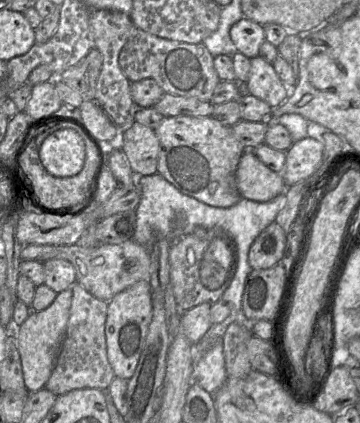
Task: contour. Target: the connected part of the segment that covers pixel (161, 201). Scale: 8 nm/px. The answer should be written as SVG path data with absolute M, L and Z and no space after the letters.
M158 173L149 176L137 176L137 185L140 189L141 198L135 209L136 227L133 240L147 250L150 250L158 238L176 241L180 237L192 234L196 227L220 229L228 237L235 248L237 263L234 276L221 299L228 305L230 315L222 323L214 326L227 327L230 323L241 318L241 302L245 281L252 270L248 260L250 246L256 237L275 221L277 214L286 203L285 192L267 202L256 202L241 198L235 205L223 208L210 206L183 194Z

